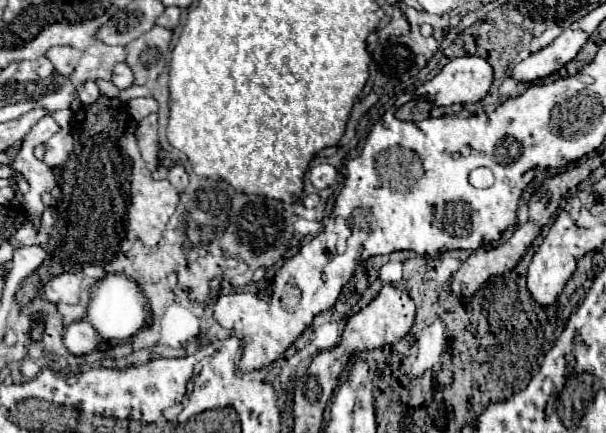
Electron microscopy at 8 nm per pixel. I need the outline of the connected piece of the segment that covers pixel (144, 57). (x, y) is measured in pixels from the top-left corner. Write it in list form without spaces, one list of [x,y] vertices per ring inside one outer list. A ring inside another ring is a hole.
[[[154,26],[134,42],[130,42],[126,64],[132,68],[136,76],[136,84],[148,84],[158,78],[162,68],[170,60],[170,40],[172,30]]]

